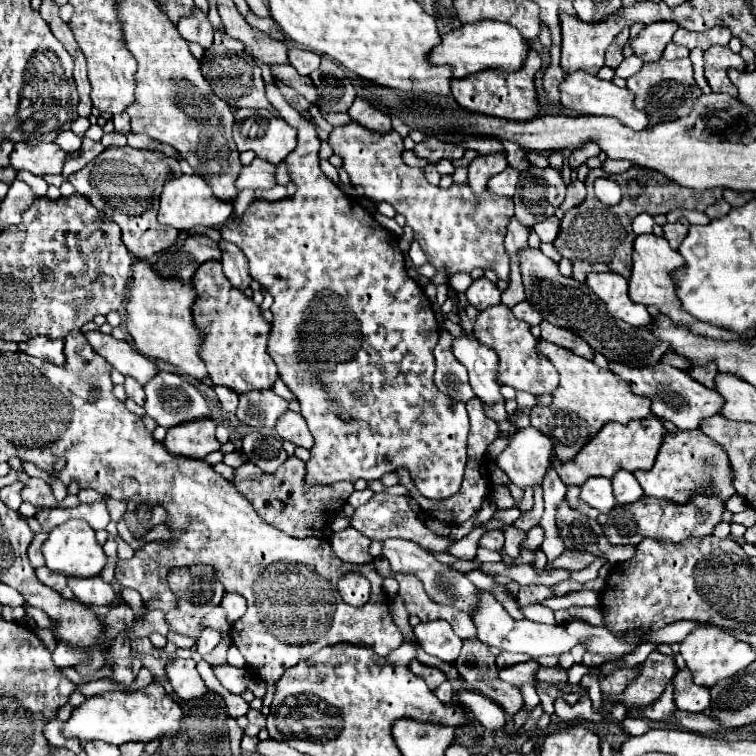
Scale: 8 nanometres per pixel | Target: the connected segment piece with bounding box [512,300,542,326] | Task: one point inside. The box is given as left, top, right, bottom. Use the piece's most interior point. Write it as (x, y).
(523, 311)

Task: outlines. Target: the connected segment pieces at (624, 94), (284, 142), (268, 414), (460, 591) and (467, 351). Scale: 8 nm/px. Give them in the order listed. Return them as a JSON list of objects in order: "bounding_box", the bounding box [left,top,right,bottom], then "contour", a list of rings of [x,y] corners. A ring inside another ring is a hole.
[{"bounding_box":[560,72,648,130],"contour":[[[586,72],[566,74],[560,84],[560,104],[564,108],[570,108],[582,116],[612,116],[612,118],[618,118],[622,124],[630,126],[632,130],[644,130],[648,126],[646,112],[636,110],[632,100],[634,100],[634,94],[628,88],[618,88],[608,80],[602,80]]]},{"bounding_box":[234,108,296,164],"contour":[[[240,108],[234,112],[234,142],[238,152],[252,150],[272,164],[282,162],[296,146],[296,130],[268,110]]]},{"bounding_box":[236,390,288,430],"contour":[[[250,390],[246,394],[240,394],[236,416],[240,422],[252,428],[268,430],[274,428],[278,416],[286,410],[288,410],[288,402],[276,396],[272,390]]]},{"bounding_box":[382,538,478,614],"contour":[[[390,538],[390,540],[384,542],[382,554],[388,558],[388,562],[390,562],[390,566],[392,566],[394,572],[416,574],[424,582],[424,590],[436,602],[440,602],[440,604],[452,604],[458,610],[464,610],[468,614],[474,608],[478,588],[472,582],[468,582],[460,572],[456,572],[452,566],[446,566],[446,564],[438,562],[434,558],[434,554],[430,554],[430,550],[426,550],[424,546],[418,546],[418,542],[410,542],[410,540],[404,540],[404,538]]]},{"bounding_box":[452,334,504,406],"contour":[[[464,334],[462,338],[454,340],[452,352],[466,366],[470,386],[474,394],[482,400],[482,404],[494,406],[498,402],[504,402],[498,384],[498,356],[494,350]]]}]

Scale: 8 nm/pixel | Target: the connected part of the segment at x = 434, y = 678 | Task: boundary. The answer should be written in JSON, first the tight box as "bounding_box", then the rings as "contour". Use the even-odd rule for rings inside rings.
{"bounding_box":[408,660,446,690],"contour":[[[412,660],[408,668],[410,668],[410,672],[412,672],[412,674],[420,676],[420,678],[426,682],[426,686],[428,686],[430,690],[436,690],[436,688],[446,680],[446,674],[444,674],[440,668],[424,666],[424,664],[420,664],[418,660]]]}

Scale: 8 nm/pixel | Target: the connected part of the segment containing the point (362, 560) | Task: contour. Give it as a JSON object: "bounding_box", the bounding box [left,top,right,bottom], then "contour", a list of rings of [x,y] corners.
{"bounding_box":[330,528,372,566],"contour":[[[354,528],[334,532],[330,538],[330,546],[342,562],[358,564],[358,566],[372,562],[372,556],[368,550],[370,538],[366,538],[364,534],[358,534],[358,530],[354,530]]]}

